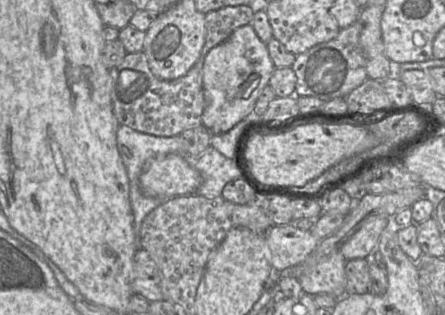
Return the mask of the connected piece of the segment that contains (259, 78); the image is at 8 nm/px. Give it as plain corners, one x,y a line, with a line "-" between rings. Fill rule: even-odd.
251,24
236,29
227,40
212,48
203,64
205,108
201,124
211,135
221,135
246,117
253,116
255,103
268,85
274,71
267,45
257,36

